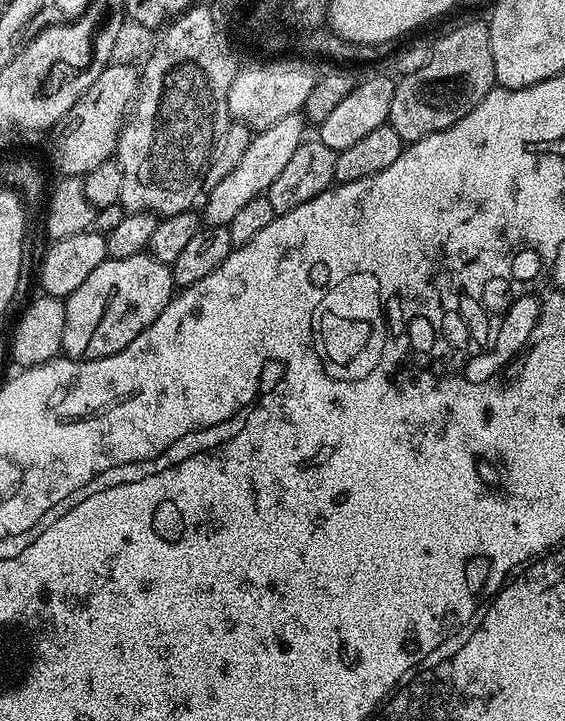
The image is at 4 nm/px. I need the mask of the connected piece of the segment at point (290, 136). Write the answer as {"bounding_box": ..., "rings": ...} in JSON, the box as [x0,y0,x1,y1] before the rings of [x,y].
{"bounding_box":[203,112,306,226],"rings":[[[295,112],[282,118],[282,122],[274,122],[274,126],[255,133],[250,146],[246,146],[246,154],[242,154],[242,162],[238,162],[238,166],[234,166],[234,170],[230,170],[230,174],[226,174],[222,182],[218,182],[218,186],[207,189],[203,197],[203,219],[212,226],[227,226],[237,216],[238,210],[246,206],[246,202],[265,195],[270,182],[278,178],[278,174],[290,163],[294,150],[298,150],[298,146],[304,143],[304,128],[306,129],[305,117],[300,112]]]}

